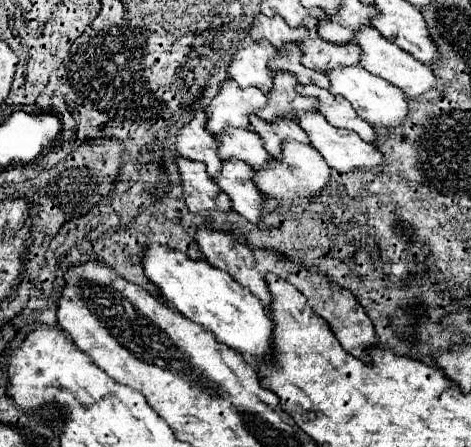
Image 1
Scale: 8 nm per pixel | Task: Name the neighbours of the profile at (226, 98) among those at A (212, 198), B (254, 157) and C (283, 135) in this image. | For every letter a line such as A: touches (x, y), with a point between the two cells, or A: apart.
A: apart
B: touches (235, 127)
C: touches (250, 121)

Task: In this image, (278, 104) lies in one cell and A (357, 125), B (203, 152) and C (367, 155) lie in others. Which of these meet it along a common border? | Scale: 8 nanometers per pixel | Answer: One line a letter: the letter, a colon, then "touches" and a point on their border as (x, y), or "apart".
A: touches (308, 96)
B: apart
C: touches (306, 112)

